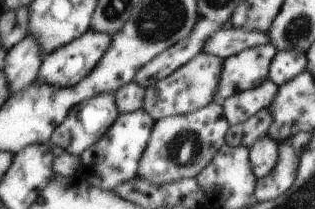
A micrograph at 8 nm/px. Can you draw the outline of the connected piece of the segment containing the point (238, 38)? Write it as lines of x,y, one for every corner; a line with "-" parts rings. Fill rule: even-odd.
223,29
216,31
204,43
202,53
219,56
220,59
230,58
250,47
258,47
268,43
268,34
262,31
246,31
246,29

